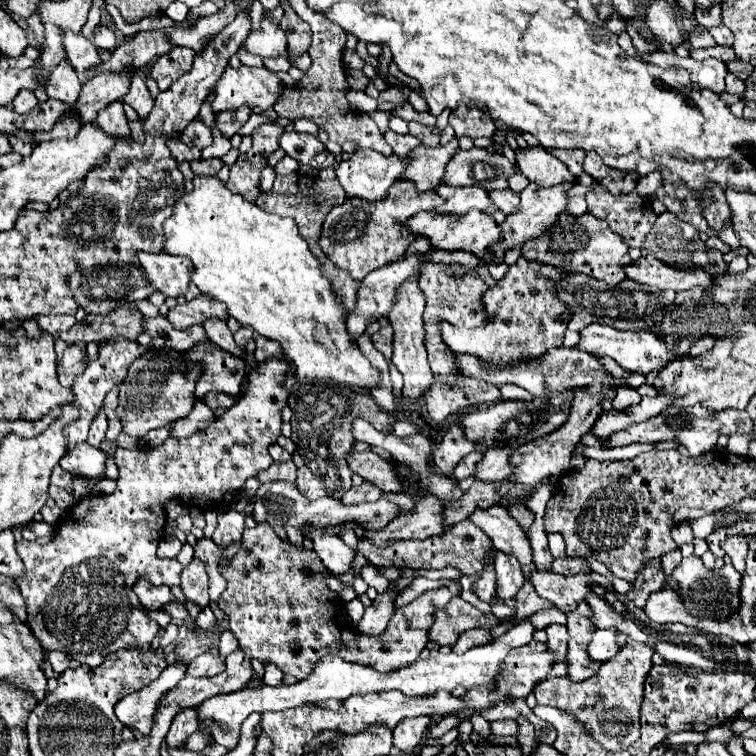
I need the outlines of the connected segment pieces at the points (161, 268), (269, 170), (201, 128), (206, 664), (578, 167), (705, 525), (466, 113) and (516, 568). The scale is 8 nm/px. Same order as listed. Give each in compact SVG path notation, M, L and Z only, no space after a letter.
M137 252L139 264L143 266L149 282L161 290L165 296L183 296L189 286L191 260L183 256Z
M266 166L261 171L259 189L261 192L270 190L275 180L275 172L273 166Z
M199 116L189 122L189 126L179 134L179 138L189 146L197 146L199 150L203 150L205 146L209 146L213 142L211 128Z
M201 654L197 656L189 666L187 666L187 674L201 678L201 676L217 676L225 670L225 662L223 658L213 658L211 654Z
M553 149L548 151L551 152L553 156L557 156L557 158L559 158L559 160L561 160L569 170L571 170L571 174L573 174L573 176L579 176L579 174L583 172L583 162L586 155L584 150Z
M731 512L728 514L718 514L718 515L706 515L701 518L695 519L691 522L690 526L692 529L693 536L696 538L707 538L713 531L715 527L715 523L719 521L721 518L724 518L728 515L738 515L745 516L748 513L741 512Z
M457 108L449 116L449 124L453 126L457 138L461 138L461 136L471 136L471 138L489 136L491 138L495 134L495 124L479 110Z
M495 552L495 572L499 576L499 596L501 600L511 598L523 586L523 572L515 554Z

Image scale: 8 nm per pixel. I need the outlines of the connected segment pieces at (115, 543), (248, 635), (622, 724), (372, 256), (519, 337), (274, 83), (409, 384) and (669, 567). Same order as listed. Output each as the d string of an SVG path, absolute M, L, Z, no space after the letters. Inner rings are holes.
M271 356L255 364L245 376L245 392L239 396L239 400L217 420L213 420L211 428L199 430L189 438L167 438L157 448L117 448L115 464L119 468L119 478L113 494L89 496L69 508L63 514L57 534L49 544L41 546L27 540L17 542L17 552L25 564L25 574L15 582L27 604L27 624L45 652L61 650L67 656L77 658L81 664L99 666L109 652L129 646L145 646L153 640L159 626L145 616L143 606L139 604L131 588L137 578L147 578L153 584L161 584L161 570L163 584L179 584L183 566L175 558L161 560L157 556L159 532L163 536L165 528L163 504L167 500L179 498L185 504L195 504L205 510L225 510L247 478L271 466L273 458L269 456L267 448L281 436L281 408L287 404L289 396L285 380L293 372L293 368L295 366L287 356Z
M267 524L247 528L241 538L241 550L231 558L229 568L219 566L219 572L227 580L219 608L229 616L229 630L239 640L239 648L249 658L257 658L263 664L271 662L283 674L293 674L297 680L311 676L315 664L327 654L367 664L381 674L413 664L429 642L427 628L431 626L433 608L441 608L451 596L459 596L461 590L459 582L429 590L399 608L383 636L367 636L353 632L339 594L327 586L327 578L333 574L319 556L313 550L279 538Z
M629 642L623 646L619 656L603 662L595 676L583 682L573 682L569 676L547 678L535 686L535 698L539 704L555 706L563 712L569 712L583 724L583 730L599 742L609 752L627 750L633 742L639 740L639 712L643 702L643 684L652 668L651 648L639 642Z
M397 180L389 188L389 196L383 196L381 200L365 200L355 196L347 198L345 204L331 208L321 228L319 246L339 270L349 272L353 280L363 280L367 272L391 262L399 262L405 256L409 244L417 240L413 232L409 232L409 238L403 238L407 218L421 210L435 210L441 204L443 198L437 194L437 188L419 192L411 180Z
M521 256L505 278L489 286L483 294L483 308L487 312L487 322L479 328L459 330L453 324L439 322L443 342L459 354L475 354L487 364L515 364L519 358L539 356L549 348L563 344L563 332L567 328L567 318L571 308L559 300L557 284L563 280L565 272L549 264L539 264Z
M241 66L237 70L227 68L215 86L213 112L233 110L243 104L255 108L271 108L283 94L283 82L275 72L267 68Z
M411 276L411 280L405 280L399 290L397 290L397 300L393 310L387 314L395 334L393 334L393 364L397 370L403 374L405 386L403 386L403 396L411 402L421 398L421 394L433 384L433 372L427 364L427 350L425 350L425 330L423 330L423 308L425 308L425 296L423 290L419 288L419 278Z
M677 548L677 550L671 550L669 554L665 554L665 556L661 558L663 570L665 570L665 574L667 574L667 582L665 582L665 584L669 584L669 586L673 584L669 578L671 578L671 572L673 572L673 568L675 568L675 566L681 562L681 558L683 558L683 556L681 556L681 550L679 550L679 548Z

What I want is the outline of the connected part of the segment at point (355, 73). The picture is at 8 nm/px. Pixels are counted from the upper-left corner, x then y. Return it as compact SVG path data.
M349 70L349 86L353 90L365 90L371 80L365 76L363 70Z

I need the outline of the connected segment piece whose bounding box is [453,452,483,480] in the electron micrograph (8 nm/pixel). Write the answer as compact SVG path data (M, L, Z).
M471 452L469 456L465 456L465 458L457 464L457 468L455 468L453 476L455 476L457 480L467 478L469 474L473 474L473 472L475 472L475 468L477 468L477 464L479 464L481 460L483 460L483 452Z

